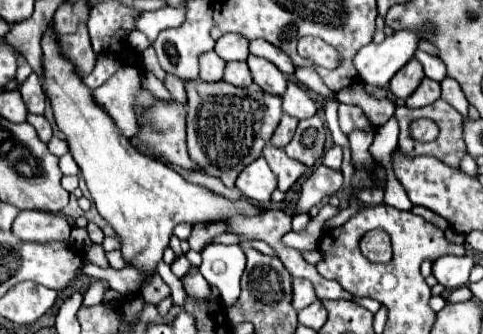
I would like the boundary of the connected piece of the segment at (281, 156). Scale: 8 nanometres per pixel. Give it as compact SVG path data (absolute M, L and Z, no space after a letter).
M268 144L264 148L262 156L266 158L266 162L270 164L272 172L276 174L278 190L282 190L282 192L286 192L306 172L306 166L302 162L288 158L282 148L274 148L272 144Z

